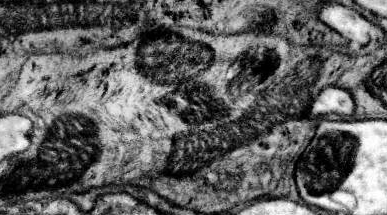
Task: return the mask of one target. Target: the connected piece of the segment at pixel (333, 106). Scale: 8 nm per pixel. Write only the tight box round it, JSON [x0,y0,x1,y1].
[311,85,355,117]

